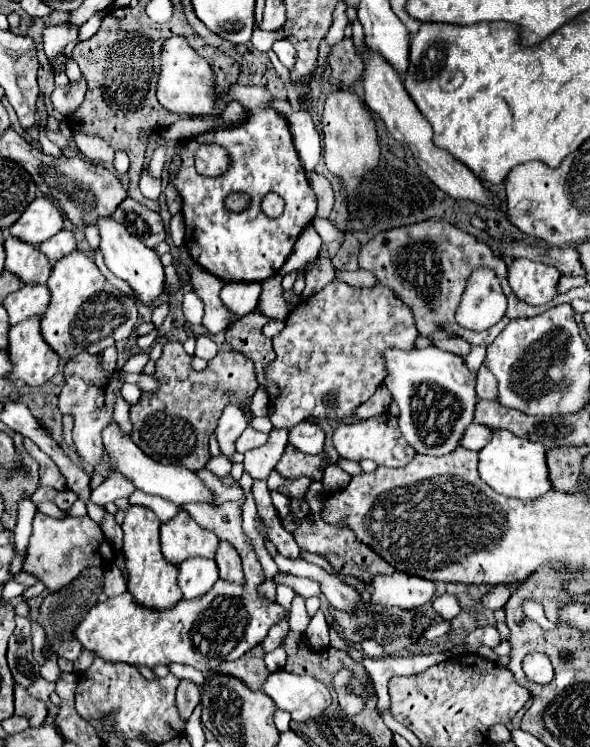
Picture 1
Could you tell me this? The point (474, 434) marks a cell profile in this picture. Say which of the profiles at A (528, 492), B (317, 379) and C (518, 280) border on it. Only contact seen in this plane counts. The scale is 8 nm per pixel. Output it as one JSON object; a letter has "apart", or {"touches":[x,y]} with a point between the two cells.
{"A":{"touches":[487,441]},"B":"apart","C":"apart"}

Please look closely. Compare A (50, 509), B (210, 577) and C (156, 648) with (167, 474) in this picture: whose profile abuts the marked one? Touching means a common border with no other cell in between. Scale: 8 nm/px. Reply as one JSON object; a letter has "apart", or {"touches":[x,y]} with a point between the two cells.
{"A":"apart","B":"apart","C":{"touches":[198,502]}}

